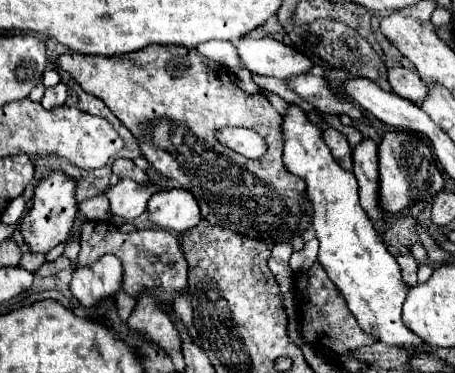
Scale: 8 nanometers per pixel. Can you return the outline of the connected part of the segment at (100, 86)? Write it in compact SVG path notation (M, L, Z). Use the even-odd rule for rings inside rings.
M148 45L136 53L116 55L116 57L88 57L82 53L64 53L54 63L60 71L70 73L76 83L90 95L102 99L106 107L120 119L124 127L138 139L142 155L152 163L152 167L174 179L180 189L186 189L194 195L200 205L202 217L210 225L220 225L236 233L246 233L248 237L264 239L266 245L272 241L290 241L296 235L296 221L300 221L298 199L306 191L306 183L292 175L282 163L282 115L270 105L264 95L250 95L236 87L224 65L208 61L196 49L178 47L178 45ZM218 127L248 127L258 131L266 143L268 151L260 159L252 161L224 149L214 143L214 131Z

